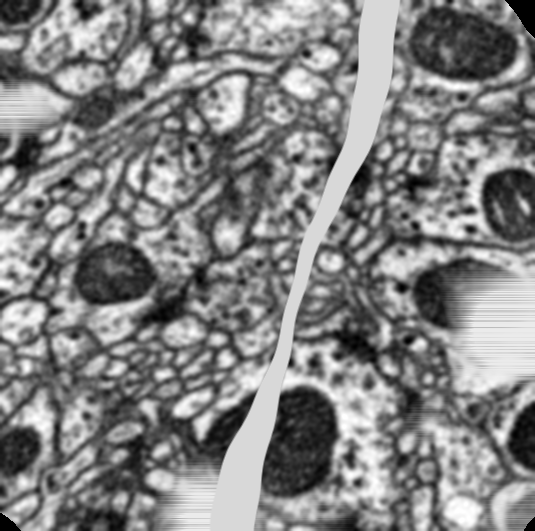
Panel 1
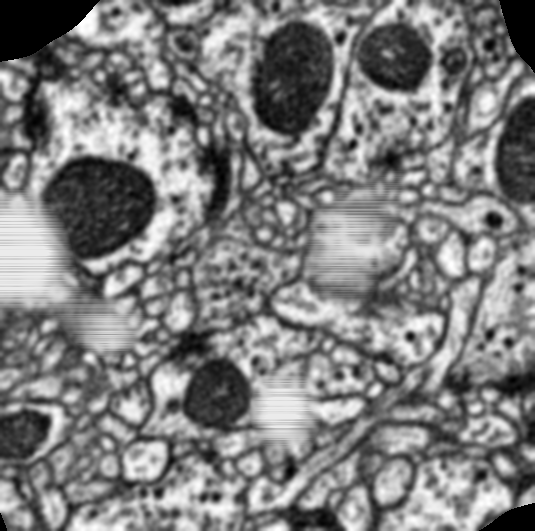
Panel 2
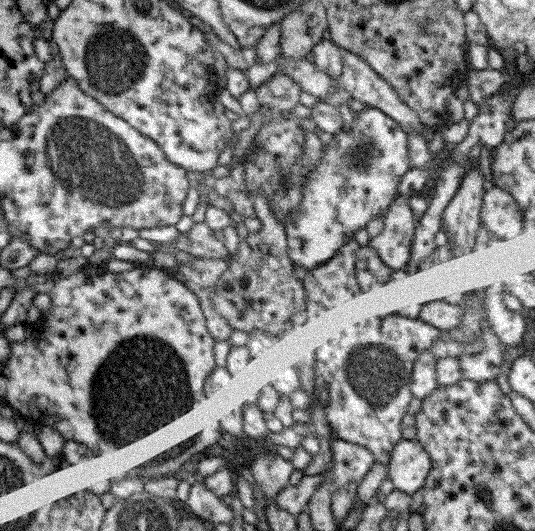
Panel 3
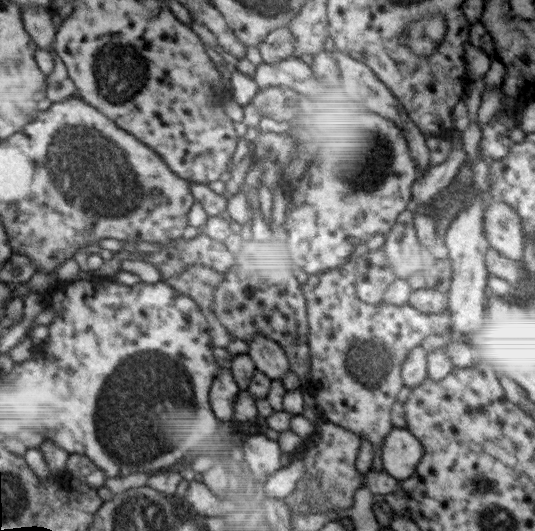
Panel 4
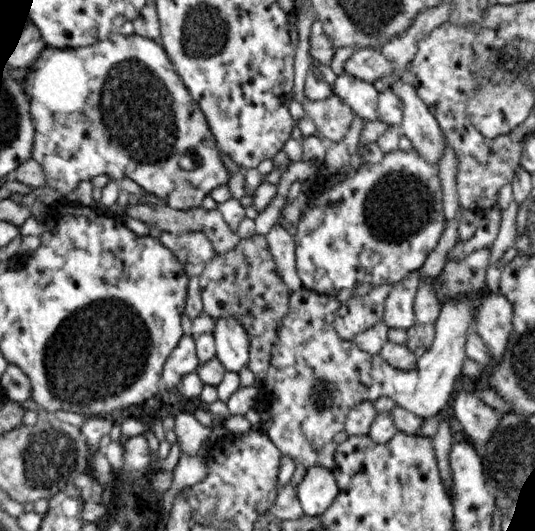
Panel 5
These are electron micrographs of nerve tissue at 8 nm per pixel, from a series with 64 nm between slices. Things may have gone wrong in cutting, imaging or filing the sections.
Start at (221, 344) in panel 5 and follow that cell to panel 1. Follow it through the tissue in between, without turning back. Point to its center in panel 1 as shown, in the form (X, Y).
(180, 331)

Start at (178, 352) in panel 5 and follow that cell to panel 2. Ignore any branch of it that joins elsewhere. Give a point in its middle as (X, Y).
(128, 277)

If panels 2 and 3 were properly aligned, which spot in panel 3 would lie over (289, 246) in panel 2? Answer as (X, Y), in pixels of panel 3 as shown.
(253, 229)

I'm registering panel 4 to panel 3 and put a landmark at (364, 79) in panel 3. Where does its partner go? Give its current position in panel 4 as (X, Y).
(368, 87)

